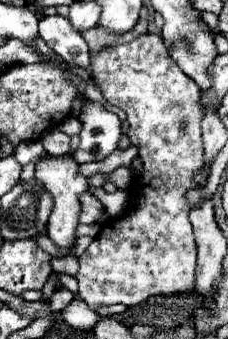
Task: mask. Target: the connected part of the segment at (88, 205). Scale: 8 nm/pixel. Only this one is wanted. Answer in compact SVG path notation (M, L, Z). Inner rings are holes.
M82 193L82 215L80 215L80 223L96 223L100 221L100 217L104 215L104 205L100 203L98 197L94 197L92 193Z

